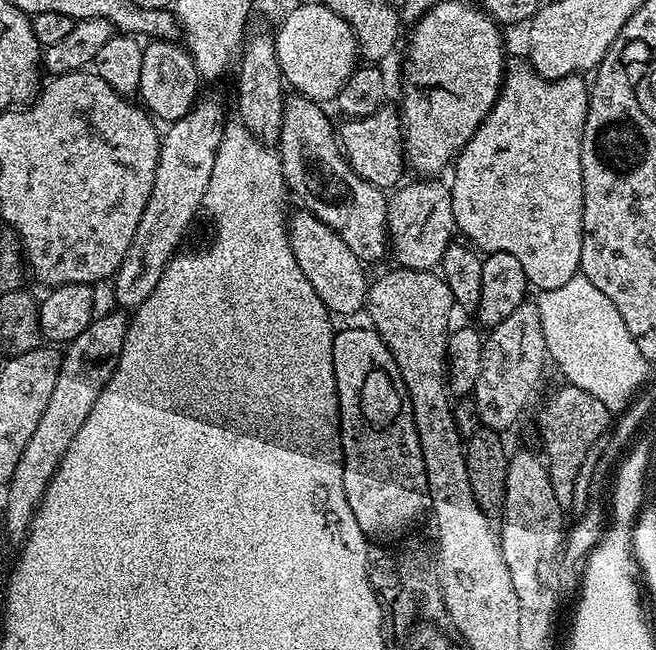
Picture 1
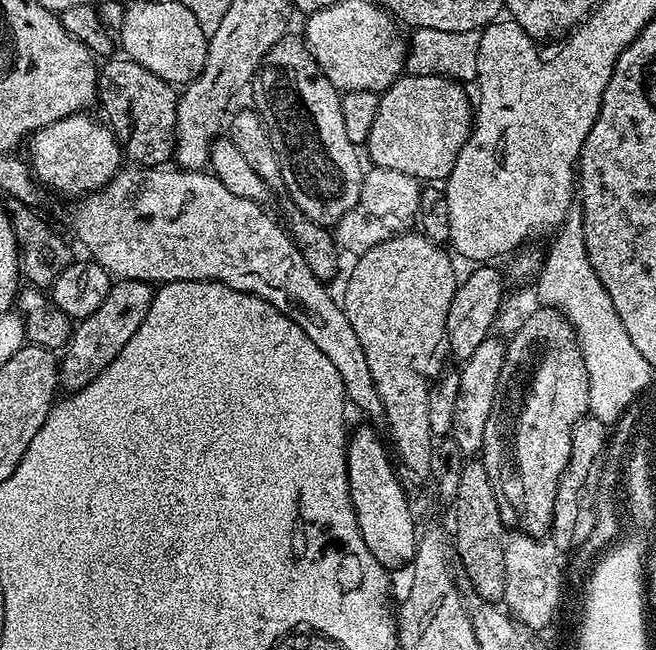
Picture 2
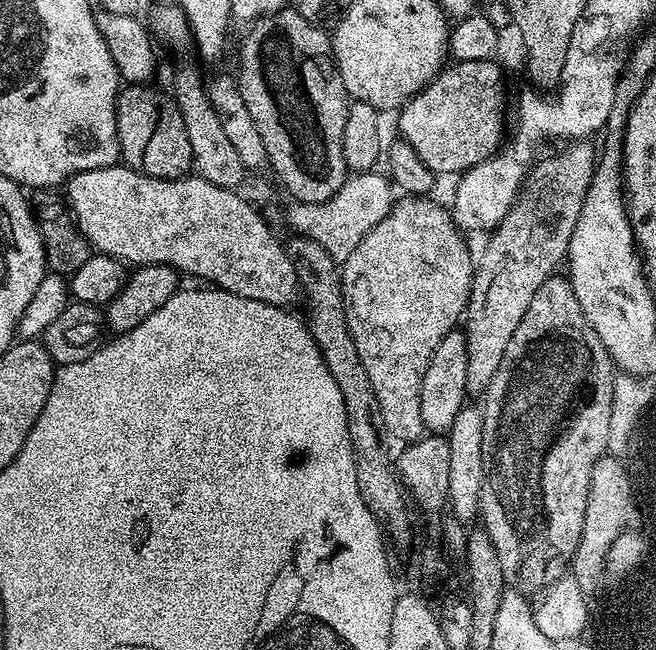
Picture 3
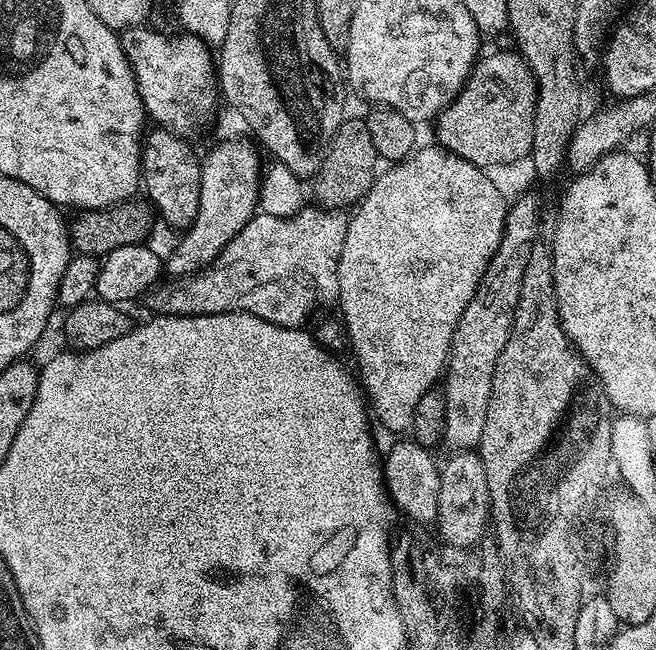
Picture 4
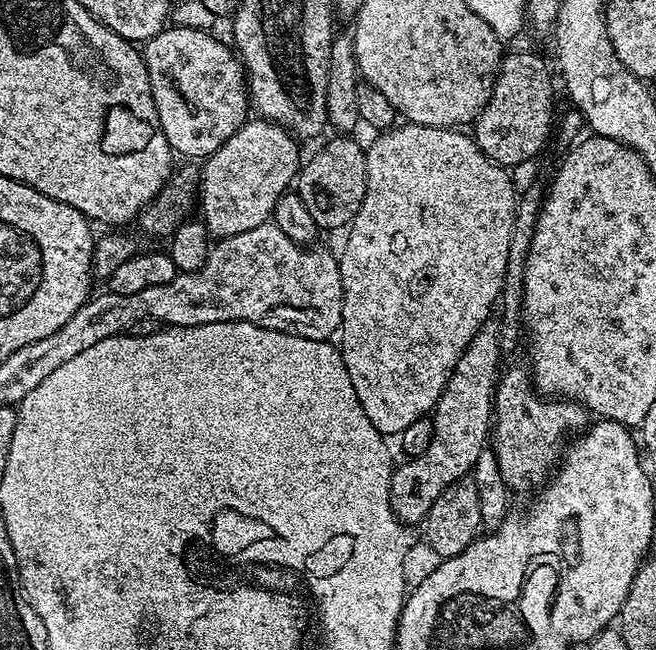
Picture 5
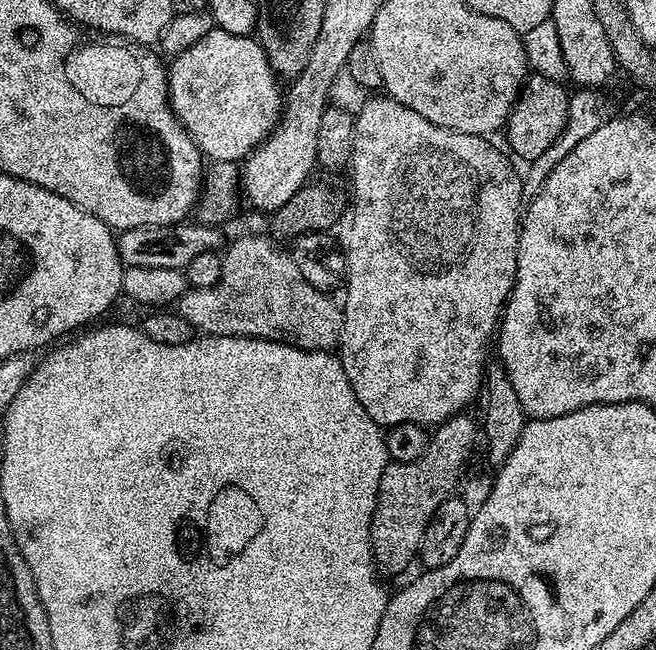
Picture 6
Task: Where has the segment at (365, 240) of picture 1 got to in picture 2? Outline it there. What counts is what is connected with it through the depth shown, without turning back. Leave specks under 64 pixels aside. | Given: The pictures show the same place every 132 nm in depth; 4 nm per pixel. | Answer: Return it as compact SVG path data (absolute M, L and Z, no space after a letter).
M289 34L282 37L262 58L256 71L256 79L250 85L255 111L259 112L266 130L270 134L270 142L274 146L274 154L278 154L278 162L282 166L284 186L291 203L306 214L316 224L331 229L358 202L362 194L362 182L365 169L360 168L360 156L357 145L346 138L346 122L342 122L342 95L340 89L330 82L330 78L320 75L320 68L307 43L299 35Z

